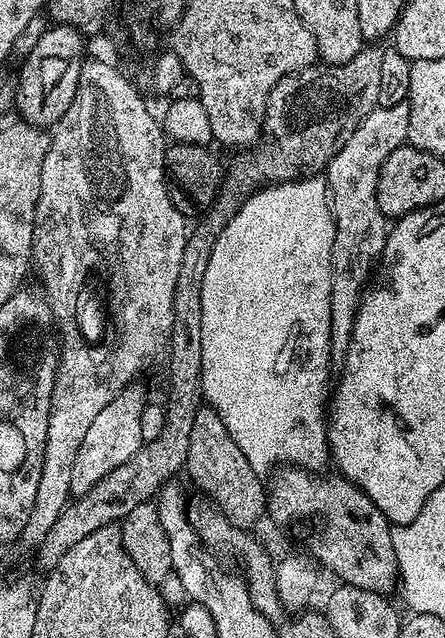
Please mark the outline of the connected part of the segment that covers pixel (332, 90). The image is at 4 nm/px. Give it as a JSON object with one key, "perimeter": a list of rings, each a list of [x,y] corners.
{"perimeter":[[[371,43],[365,45],[362,50],[357,53],[356,57],[353,57],[352,61],[347,61],[339,66],[333,66],[331,64],[315,63],[305,70],[296,71],[293,74],[286,75],[281,81],[274,86],[270,91],[270,97],[267,99],[267,105],[265,109],[265,117],[263,118],[263,134],[260,135],[258,143],[250,149],[243,149],[238,152],[239,155],[232,161],[231,167],[226,168],[225,178],[223,184],[219,187],[217,197],[213,201],[213,205],[209,210],[202,212],[198,217],[199,224],[190,228],[187,240],[185,241],[185,254],[181,257],[181,273],[177,273],[177,289],[175,290],[175,296],[173,297],[173,329],[171,330],[171,338],[169,340],[169,350],[166,352],[165,360],[167,359],[167,377],[171,381],[171,392],[167,395],[167,403],[165,402],[166,415],[163,420],[163,428],[161,433],[156,439],[146,440],[144,446],[139,448],[138,453],[133,457],[129,457],[129,461],[125,461],[125,465],[119,465],[117,469],[113,469],[113,473],[109,473],[102,479],[96,487],[93,488],[91,494],[82,496],[78,500],[79,508],[68,509],[63,512],[62,517],[53,525],[53,529],[49,529],[49,533],[45,537],[45,541],[40,543],[37,548],[37,554],[39,554],[39,563],[43,566],[43,569],[50,569],[54,567],[55,563],[63,556],[68,549],[72,547],[77,541],[81,541],[81,537],[89,537],[89,533],[93,533],[97,529],[101,529],[105,524],[107,525],[119,525],[122,524],[125,517],[129,517],[129,513],[133,513],[133,509],[137,509],[137,505],[142,503],[152,502],[158,496],[159,490],[163,488],[164,484],[174,480],[175,474],[178,471],[182,472],[187,466],[187,454],[189,453],[189,432],[193,429],[193,417],[197,417],[201,404],[204,402],[203,386],[201,385],[201,285],[205,281],[205,269],[209,269],[209,257],[213,253],[213,245],[217,245],[217,237],[221,237],[221,233],[225,229],[225,225],[229,225],[229,221],[235,216],[241,209],[241,205],[248,199],[253,192],[258,191],[260,187],[264,186],[265,181],[268,184],[282,183],[284,181],[290,181],[293,179],[302,179],[309,175],[318,175],[326,172],[329,161],[333,161],[333,157],[341,149],[341,145],[345,145],[345,141],[349,141],[349,137],[353,137],[353,129],[357,129],[357,125],[361,125],[361,121],[365,121],[365,117],[369,112],[378,108],[379,97],[381,91],[381,68],[382,58],[386,51],[386,46],[381,43]]]}

